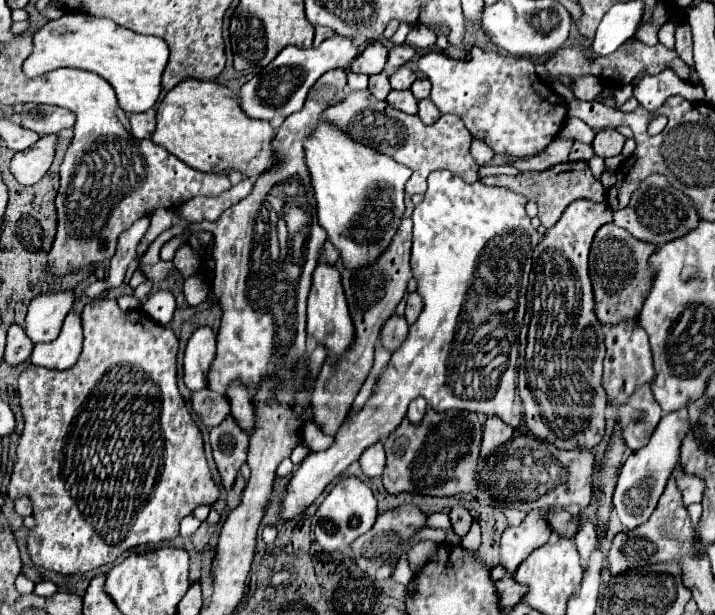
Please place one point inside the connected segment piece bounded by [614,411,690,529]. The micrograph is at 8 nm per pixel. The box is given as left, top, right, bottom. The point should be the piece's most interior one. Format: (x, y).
(644, 475)

